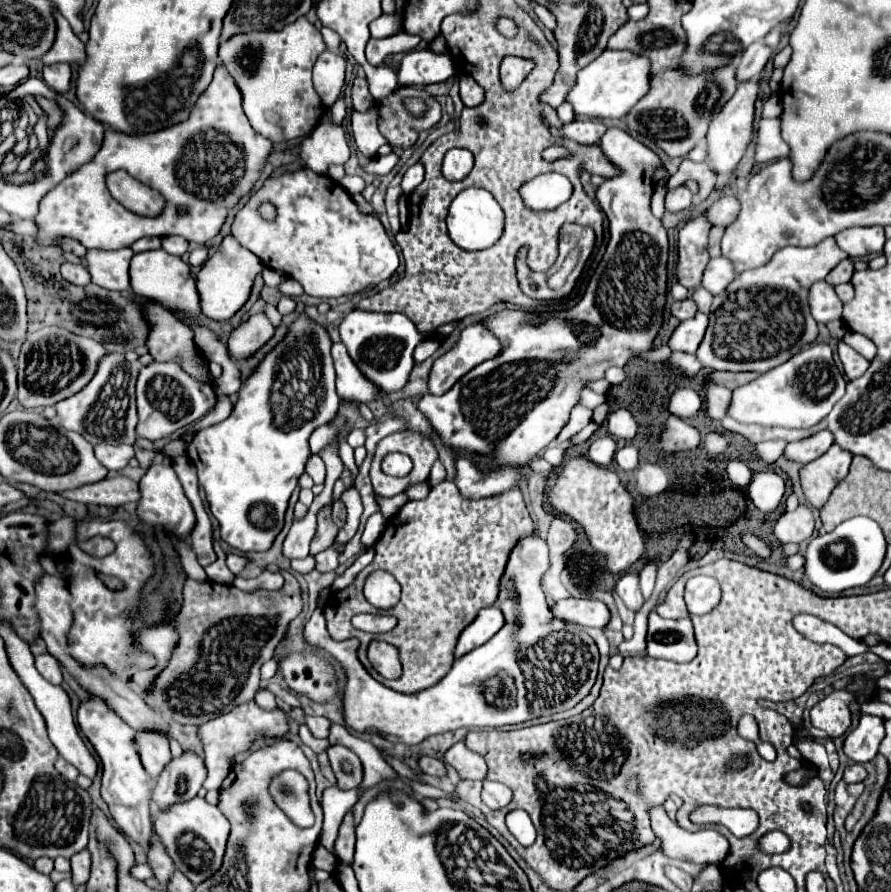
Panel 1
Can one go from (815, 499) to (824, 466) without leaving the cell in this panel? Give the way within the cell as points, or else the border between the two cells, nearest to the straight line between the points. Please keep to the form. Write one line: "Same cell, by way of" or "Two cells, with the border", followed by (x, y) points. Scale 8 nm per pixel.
Same cell, by way of (821, 483)

